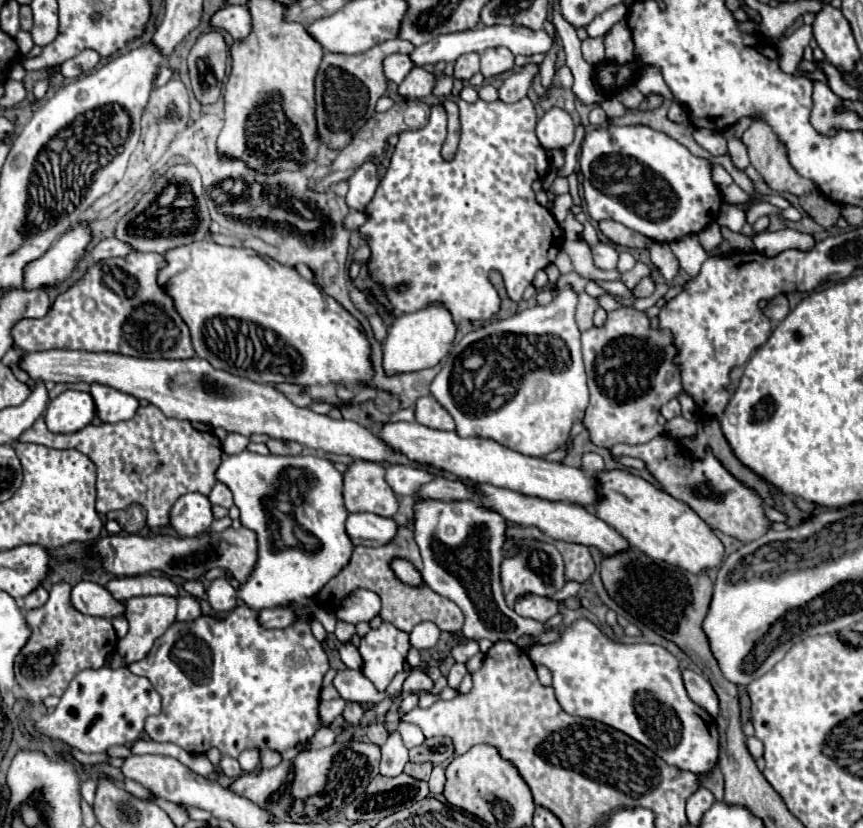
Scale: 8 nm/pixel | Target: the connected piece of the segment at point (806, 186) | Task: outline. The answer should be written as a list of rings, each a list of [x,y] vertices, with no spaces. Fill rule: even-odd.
[[[755,117],[755,119],[751,121],[751,125],[747,127],[747,131],[743,133],[741,139],[743,139],[743,143],[745,143],[747,149],[749,149],[751,165],[761,173],[761,177],[765,179],[765,183],[767,183],[773,191],[779,191],[779,193],[789,191],[789,193],[793,193],[793,195],[797,195],[797,197],[801,197],[801,195],[813,191],[815,185],[813,185],[809,179],[801,177],[801,175],[791,167],[789,157],[787,157],[787,147],[785,147],[785,143],[777,137],[777,133],[771,129],[771,125],[769,125],[765,119]]]

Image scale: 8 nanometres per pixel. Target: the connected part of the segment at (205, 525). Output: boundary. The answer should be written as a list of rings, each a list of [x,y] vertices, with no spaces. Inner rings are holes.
[[[201,493],[179,497],[171,509],[171,525],[181,537],[197,537],[211,527],[211,503]]]

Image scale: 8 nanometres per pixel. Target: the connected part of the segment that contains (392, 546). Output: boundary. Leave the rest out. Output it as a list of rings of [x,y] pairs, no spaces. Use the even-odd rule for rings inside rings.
[[[401,527],[395,535],[395,539],[391,543],[387,543],[385,547],[355,547],[351,561],[347,563],[347,567],[343,567],[343,571],[339,575],[335,575],[335,579],[331,579],[319,593],[317,593],[317,605],[327,609],[327,611],[337,611],[341,601],[355,589],[363,587],[363,589],[371,589],[375,593],[379,593],[383,607],[381,607],[381,619],[393,623],[395,627],[403,629],[403,631],[411,631],[417,623],[421,621],[431,621],[435,623],[441,631],[445,633],[459,633],[461,625],[463,625],[463,613],[461,609],[449,601],[447,597],[437,595],[435,591],[431,591],[427,585],[419,587],[419,591],[413,591],[411,587],[399,583],[399,579],[395,579],[389,561],[399,555],[399,557],[409,557],[415,565],[419,565],[419,549],[415,547],[415,539],[411,535],[411,527]]]

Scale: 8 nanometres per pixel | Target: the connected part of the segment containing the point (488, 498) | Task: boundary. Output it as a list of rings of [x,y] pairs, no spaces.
[[[477,485],[477,487],[479,487],[479,493],[483,497],[481,501],[487,507],[493,507],[507,521],[513,521],[517,525],[525,525],[525,527],[535,525],[545,535],[549,535],[553,539],[561,539],[561,541],[569,541],[569,543],[583,543],[587,547],[593,545],[601,551],[601,555],[613,555],[613,553],[629,547],[629,543],[613,527],[609,527],[605,521],[601,521],[599,517],[595,517],[591,511],[587,511],[581,505],[535,499],[535,497],[529,497],[523,493],[515,493],[515,491],[507,491],[507,489],[499,489],[499,487],[491,487],[491,485]]]

